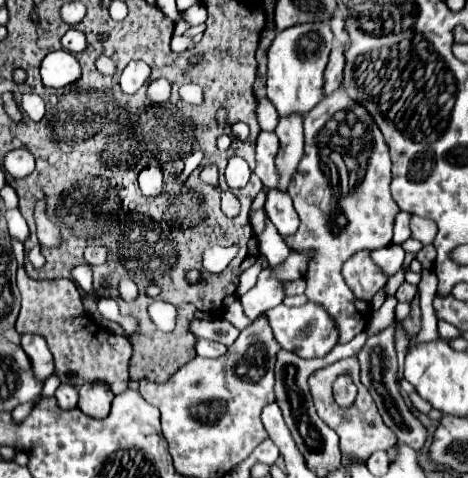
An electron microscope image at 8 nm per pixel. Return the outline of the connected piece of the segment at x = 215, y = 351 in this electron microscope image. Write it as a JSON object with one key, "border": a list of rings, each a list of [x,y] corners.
{"border":[[[199,340],[195,348],[197,348],[197,356],[205,356],[205,358],[217,358],[227,352],[227,348],[223,344],[217,344],[211,340]]]}

